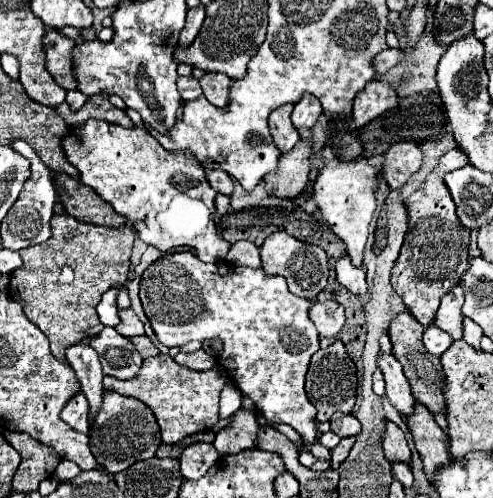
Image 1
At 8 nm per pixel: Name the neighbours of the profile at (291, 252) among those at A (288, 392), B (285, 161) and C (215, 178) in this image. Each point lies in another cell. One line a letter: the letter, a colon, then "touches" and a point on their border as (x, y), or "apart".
A: touches (285, 282)
B: apart
C: apart

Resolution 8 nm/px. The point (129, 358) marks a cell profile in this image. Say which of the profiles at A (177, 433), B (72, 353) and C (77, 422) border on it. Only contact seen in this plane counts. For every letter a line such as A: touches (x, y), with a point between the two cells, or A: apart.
A: touches (125, 379)
B: touches (98, 358)
C: apart

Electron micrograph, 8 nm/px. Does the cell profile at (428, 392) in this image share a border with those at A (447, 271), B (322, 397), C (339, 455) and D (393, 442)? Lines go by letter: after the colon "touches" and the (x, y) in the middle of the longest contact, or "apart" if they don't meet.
A: touches (415, 319)
B: apart
C: apart
D: apart

